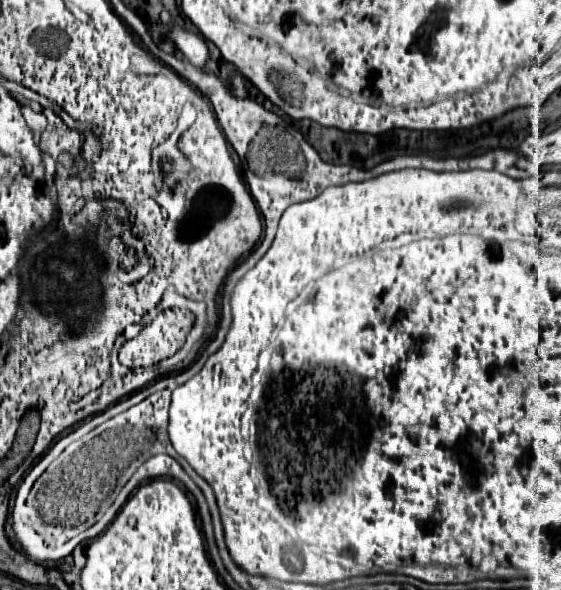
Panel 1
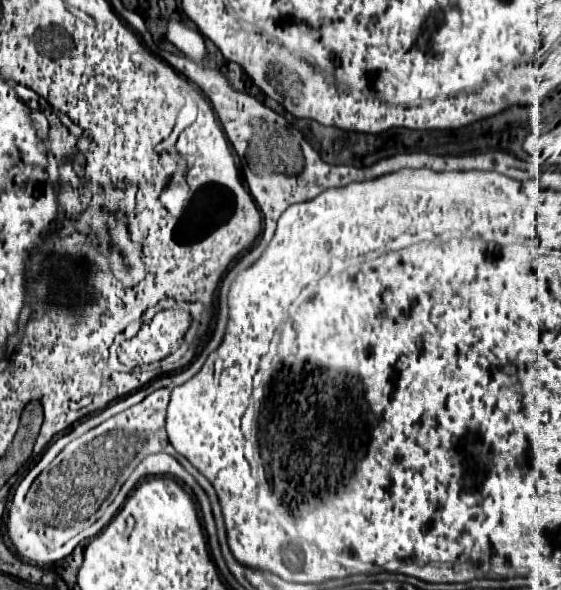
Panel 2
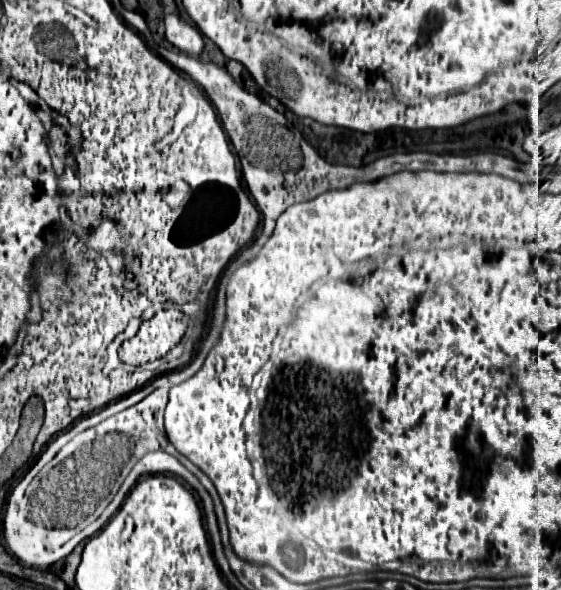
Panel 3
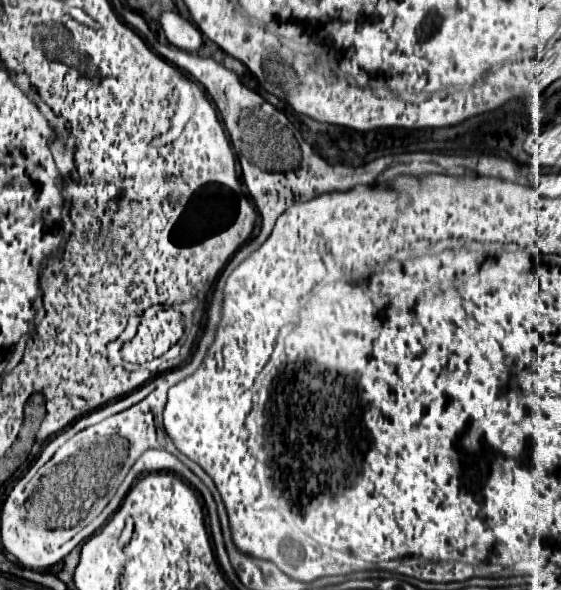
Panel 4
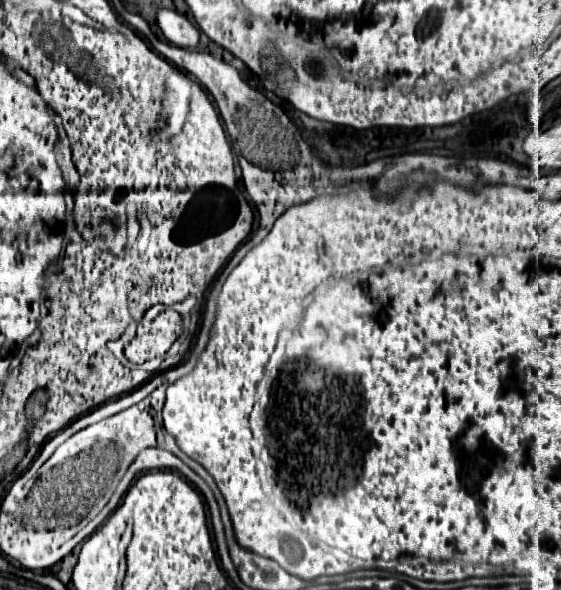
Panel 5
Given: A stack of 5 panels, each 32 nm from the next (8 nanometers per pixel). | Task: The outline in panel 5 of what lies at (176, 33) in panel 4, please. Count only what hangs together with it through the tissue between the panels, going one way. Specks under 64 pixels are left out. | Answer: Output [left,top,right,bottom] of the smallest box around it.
[158,10,200,48]

